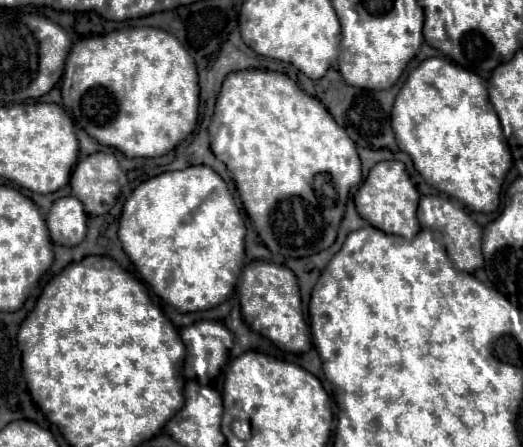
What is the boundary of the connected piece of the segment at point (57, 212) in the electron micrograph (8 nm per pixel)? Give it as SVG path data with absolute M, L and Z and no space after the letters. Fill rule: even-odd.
M74 196L56 200L46 216L46 222L52 242L66 248L78 246L86 236L86 214L80 200Z

